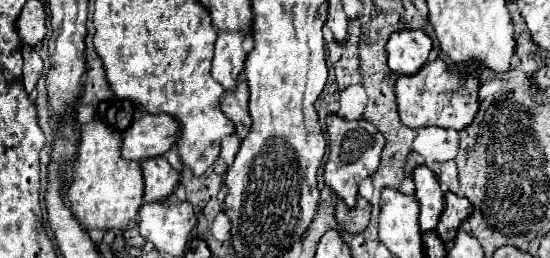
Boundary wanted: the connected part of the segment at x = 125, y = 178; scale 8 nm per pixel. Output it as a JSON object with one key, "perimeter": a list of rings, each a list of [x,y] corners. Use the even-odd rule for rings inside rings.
{"perimeter":[[[100,119],[82,125],[78,161],[68,189],[68,201],[74,217],[82,229],[92,231],[126,231],[136,221],[138,207],[142,205],[144,181],[138,161],[124,161],[120,157],[120,133],[108,129]]]}

